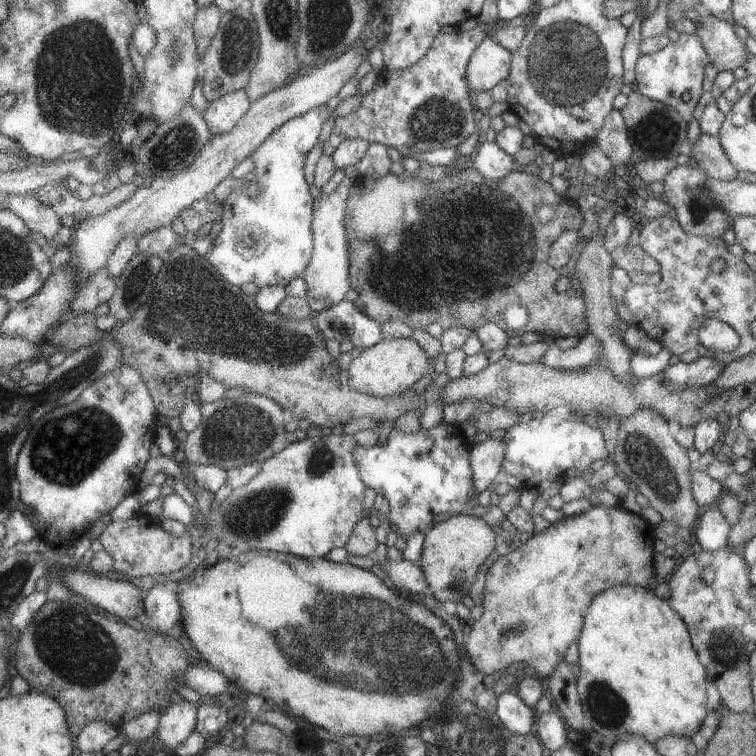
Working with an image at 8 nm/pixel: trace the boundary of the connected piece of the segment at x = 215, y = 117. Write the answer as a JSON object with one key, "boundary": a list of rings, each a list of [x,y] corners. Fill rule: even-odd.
{"boundary":[[[236,90],[210,102],[203,116],[211,132],[217,136],[235,129],[241,118],[248,114],[251,106],[252,98],[249,98],[247,90]]]}

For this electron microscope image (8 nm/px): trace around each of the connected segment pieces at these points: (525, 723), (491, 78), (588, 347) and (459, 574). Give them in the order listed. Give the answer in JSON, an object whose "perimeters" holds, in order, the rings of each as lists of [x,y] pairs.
{"perimeters":[[[[515,690],[501,693],[496,698],[496,714],[499,724],[511,734],[527,734],[533,731],[534,709],[527,708]]],[[[487,33],[469,58],[465,80],[477,92],[490,91],[508,75],[512,52],[499,46]]],[[[591,334],[578,337],[573,348],[561,350],[552,345],[546,350],[540,359],[541,364],[559,370],[585,370],[591,368],[601,355],[599,342]]],[[[456,514],[435,523],[424,534],[421,556],[417,560],[427,588],[434,598],[442,602],[467,602],[469,586],[475,580],[477,568],[488,560],[494,547],[495,533],[481,518]]]]}

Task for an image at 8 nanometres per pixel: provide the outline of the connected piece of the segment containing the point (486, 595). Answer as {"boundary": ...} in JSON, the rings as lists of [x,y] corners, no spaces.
{"boundary":[[[593,505],[586,512],[565,516],[554,524],[549,524],[545,530],[534,532],[513,552],[499,556],[485,574],[481,601],[483,612],[470,625],[464,646],[473,668],[478,673],[498,675],[506,667],[514,667],[521,662],[530,672],[539,674],[539,679],[544,681],[563,659],[567,646],[576,642],[583,624],[585,608],[595,594],[615,584],[631,584],[651,590],[654,588],[656,582],[653,580],[652,558],[655,553],[655,537],[654,526],[641,515],[620,505],[613,508]]]}

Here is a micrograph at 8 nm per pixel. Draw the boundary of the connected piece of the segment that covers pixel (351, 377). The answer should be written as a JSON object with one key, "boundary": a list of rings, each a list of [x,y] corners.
{"boundary":[[[411,337],[381,339],[351,359],[346,369],[348,386],[359,393],[379,398],[399,396],[421,376],[430,373],[431,364],[432,361]]]}

